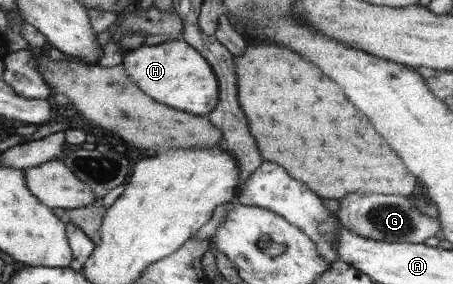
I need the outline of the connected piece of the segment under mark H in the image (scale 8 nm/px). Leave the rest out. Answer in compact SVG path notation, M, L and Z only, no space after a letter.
M182 39L129 50L121 64L128 70L134 83L144 93L150 93L149 97L154 102L196 115L208 115L218 103L218 81L214 77L214 71L206 58Z

